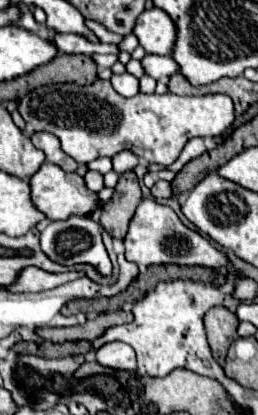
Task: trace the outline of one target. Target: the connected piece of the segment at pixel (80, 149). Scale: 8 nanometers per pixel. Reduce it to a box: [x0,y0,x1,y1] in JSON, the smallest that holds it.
[19,80,235,168]

